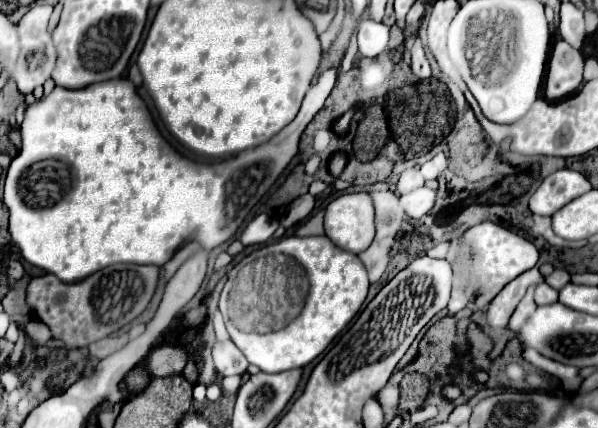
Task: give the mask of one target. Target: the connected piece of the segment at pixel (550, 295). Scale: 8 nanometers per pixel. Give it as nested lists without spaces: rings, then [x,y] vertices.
[[[540,283],[540,285],[534,289],[534,301],[536,301],[536,305],[556,303],[556,301],[558,301],[558,291],[552,289],[548,283]]]

